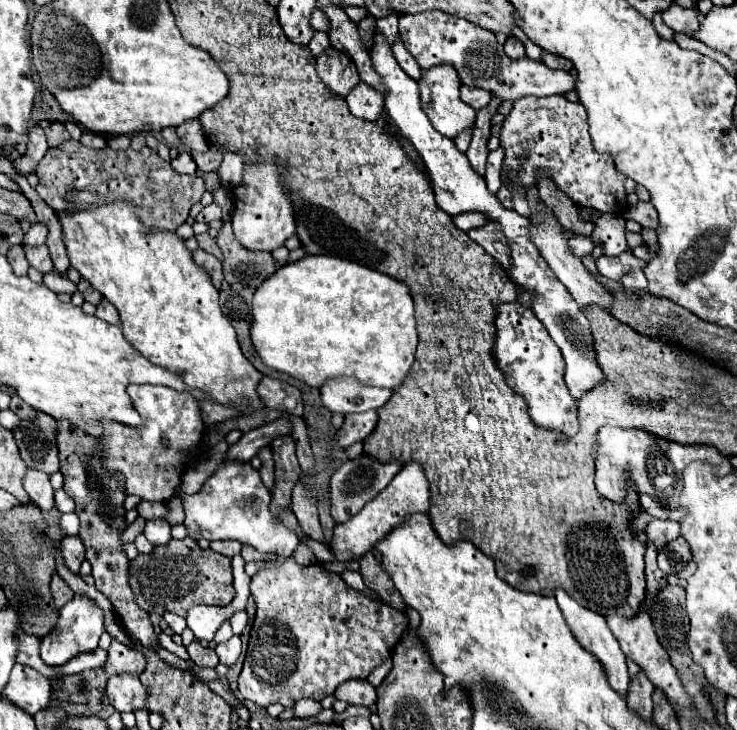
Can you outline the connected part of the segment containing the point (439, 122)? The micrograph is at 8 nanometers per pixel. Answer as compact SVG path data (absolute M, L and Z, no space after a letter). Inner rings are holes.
M440 64L440 66L432 66L428 70L422 70L422 76L418 80L420 102L422 102L424 114L428 116L432 126L448 138L456 138L460 130L474 124L474 120L476 120L476 110L472 110L472 106L468 106L460 100L460 86L462 86L462 82L460 82L456 70L452 70L452 66L448 66L448 64Z

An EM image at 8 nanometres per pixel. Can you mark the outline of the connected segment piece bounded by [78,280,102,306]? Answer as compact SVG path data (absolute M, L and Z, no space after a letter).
M80 280L78 290L84 294L84 300L86 300L86 302L90 302L90 304L94 304L94 306L102 300L102 294L100 294L98 290L94 290L86 280Z

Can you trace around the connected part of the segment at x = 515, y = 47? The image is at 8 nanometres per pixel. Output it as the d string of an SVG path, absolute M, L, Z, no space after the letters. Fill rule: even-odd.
M508 38L506 44L504 44L504 50L510 58L524 58L526 52L524 52L524 44L520 40L514 40L514 38Z

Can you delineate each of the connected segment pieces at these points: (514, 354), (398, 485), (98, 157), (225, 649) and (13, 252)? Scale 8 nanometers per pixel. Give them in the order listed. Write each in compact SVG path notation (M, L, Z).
M520 290L518 302L498 306L496 316L496 360L506 376L508 386L524 396L532 420L542 428L554 428L566 436L578 432L576 400L568 394L564 382L564 358L552 342L544 324L530 310L530 294Z
M408 462L372 502L368 502L348 522L338 524L334 528L330 548L336 556L336 560L348 562L354 556L360 556L360 554L366 554L368 550L372 550L376 540L382 538L384 534L388 534L396 524L400 524L404 520L404 516L414 514L414 512L428 512L428 508L430 508L430 486L428 486L424 468L418 462Z
M68 140L56 148L50 148L46 156L42 158L42 164L36 166L36 174L40 178L40 186L36 186L36 192L40 198L54 208L56 212L60 210L82 210L88 206L100 206L110 200L122 198L122 200L132 200L138 206L138 216L142 224L158 230L176 230L180 224L186 222L190 208L200 202L204 194L204 180L200 176L190 176L190 174L178 174L172 170L170 162L162 160L156 150L144 146L142 150L112 150L112 148L102 148L102 150L92 150L84 146L78 140Z
M232 636L228 642L218 644L216 646L216 654L218 654L220 662L226 664L226 666L232 666L238 660L238 656L240 656L240 646L242 646L240 636Z
M10 246L6 258L8 258L8 262L12 264L14 274L18 274L18 276L26 274L26 270L28 270L28 260L26 260L26 256L24 256L24 248L22 248L22 246Z

